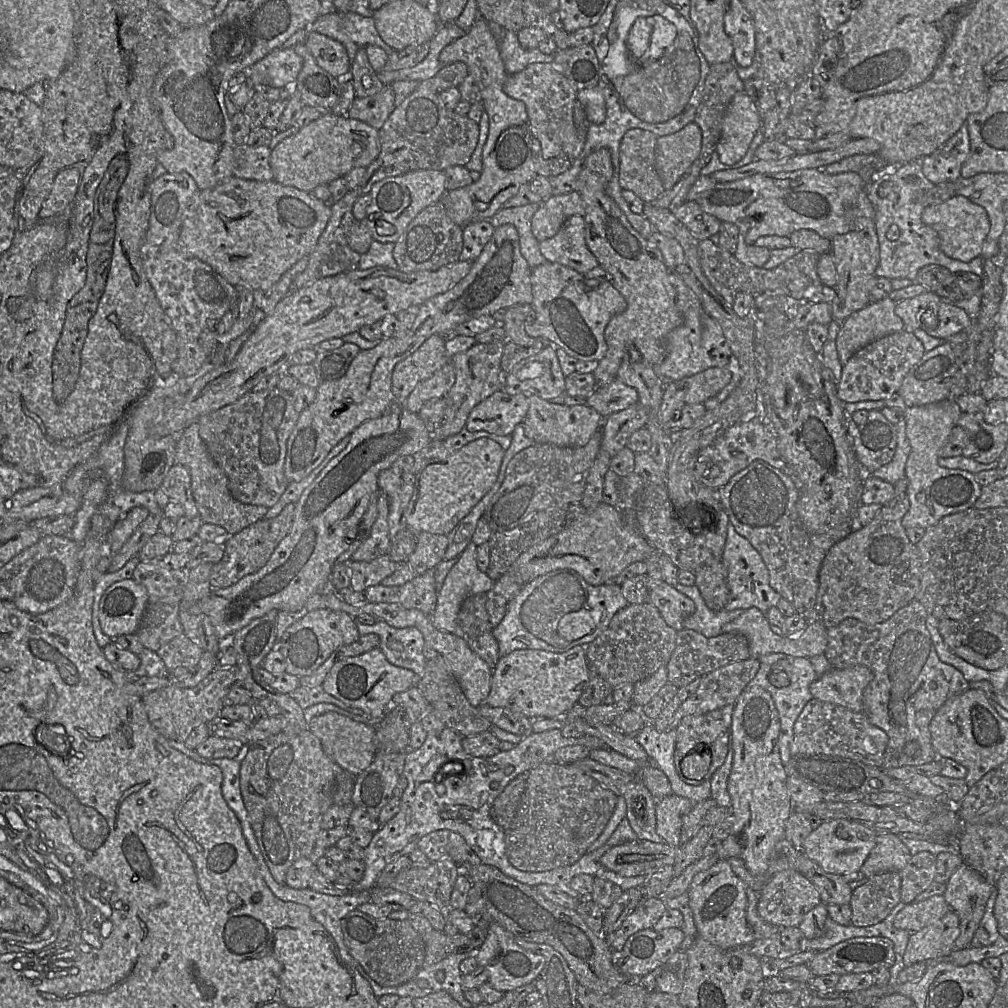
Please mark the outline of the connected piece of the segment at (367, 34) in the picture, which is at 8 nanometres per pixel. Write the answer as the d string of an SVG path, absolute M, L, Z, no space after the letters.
M339 11L321 14L310 26L311 30L342 43L347 50L351 64L357 51L368 45L382 48L388 57L393 53L398 53L381 38L373 16L362 16L353 12Z

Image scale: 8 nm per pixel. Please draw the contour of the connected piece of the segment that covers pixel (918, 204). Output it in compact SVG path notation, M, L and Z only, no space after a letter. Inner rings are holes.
M923 158L898 165L894 173L879 173L867 185L866 191L875 209L875 227L880 247L880 261L875 276L913 281L916 280L919 270L930 264L941 265L954 274L972 272L983 276L982 257L976 257L969 262L948 257L940 249L936 231L922 221L922 213L927 206L925 192L933 187L934 184L923 173ZM892 225L899 229L899 237L895 241L886 236Z

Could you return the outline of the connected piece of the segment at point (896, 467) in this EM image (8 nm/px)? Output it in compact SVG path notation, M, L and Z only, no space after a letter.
M904 419L898 422L895 427L897 436L895 454L888 464L872 473L873 476L878 477L892 485L900 479L905 478L906 462L910 454L910 444L906 436L906 423Z

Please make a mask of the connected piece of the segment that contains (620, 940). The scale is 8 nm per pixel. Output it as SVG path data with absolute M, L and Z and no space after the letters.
M661 898L642 900L625 918L620 928L606 936L606 942L613 952L619 952L626 940L634 933L652 928L667 907Z

